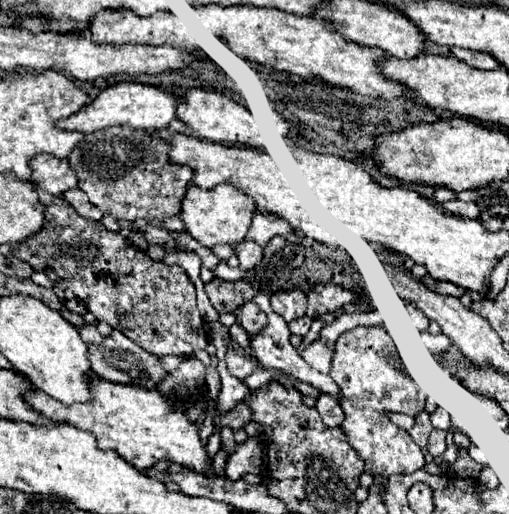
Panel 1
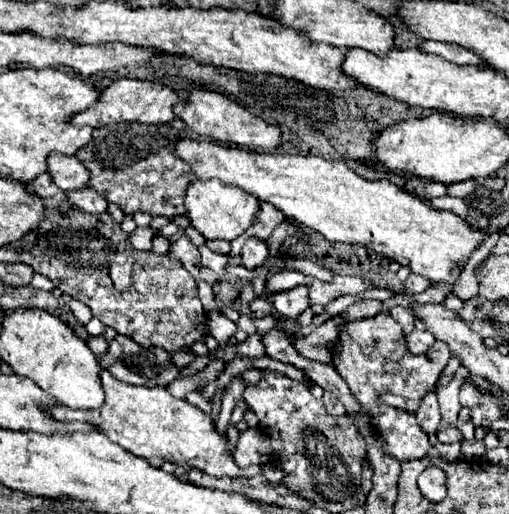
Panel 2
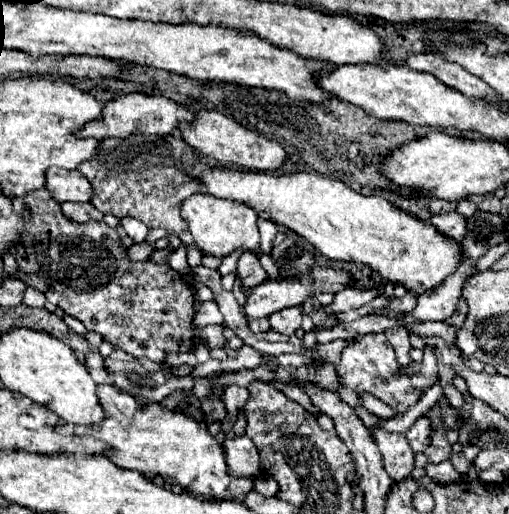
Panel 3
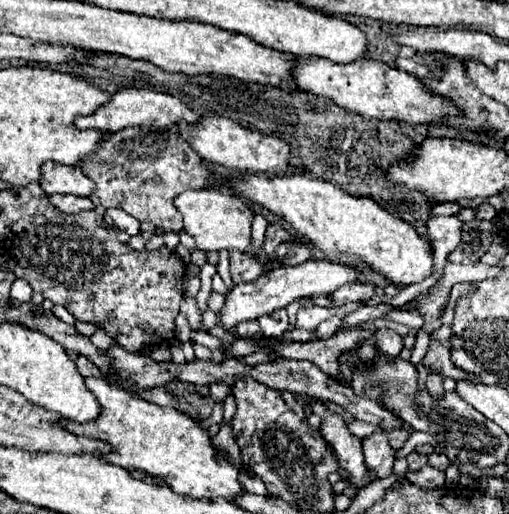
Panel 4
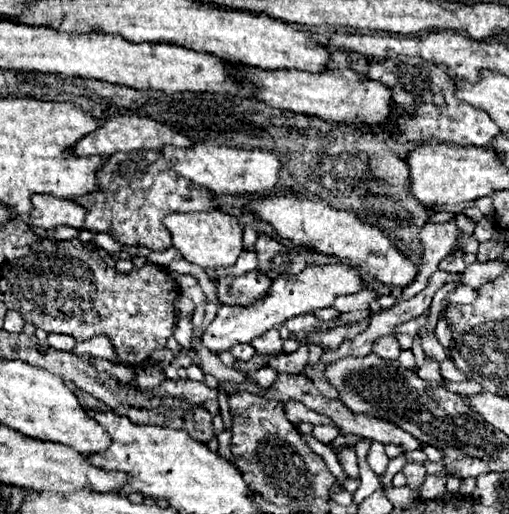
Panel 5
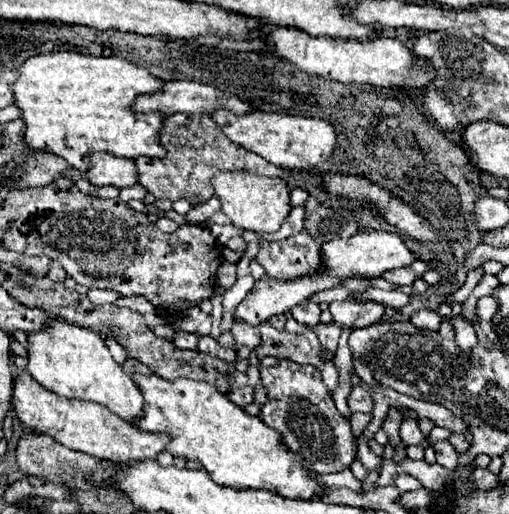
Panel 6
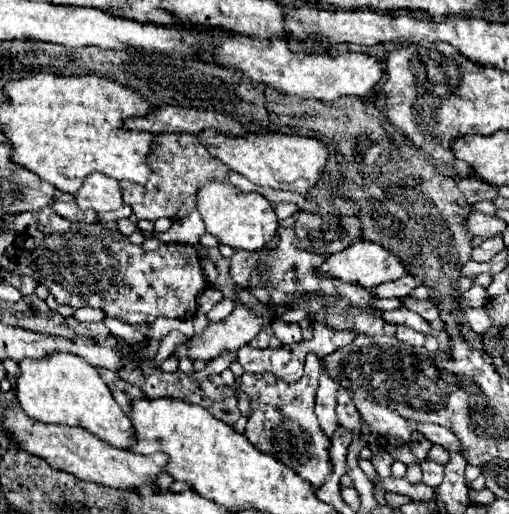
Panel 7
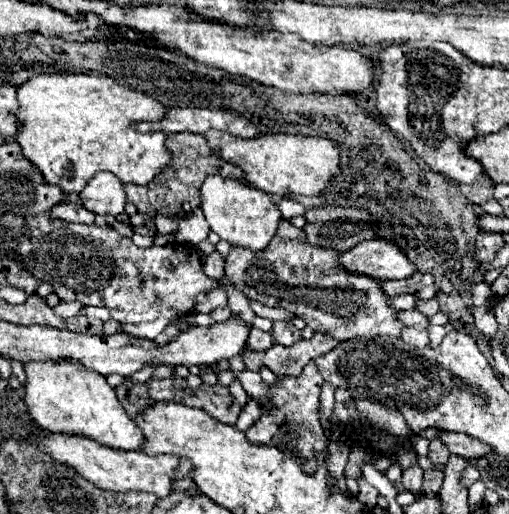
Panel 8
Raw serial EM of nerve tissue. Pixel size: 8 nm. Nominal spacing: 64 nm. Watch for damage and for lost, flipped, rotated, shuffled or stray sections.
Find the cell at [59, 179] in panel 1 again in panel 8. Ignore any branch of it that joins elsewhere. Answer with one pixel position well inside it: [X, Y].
[103, 195]

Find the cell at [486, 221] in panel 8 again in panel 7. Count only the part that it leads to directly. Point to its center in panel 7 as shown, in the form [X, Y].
[481, 225]

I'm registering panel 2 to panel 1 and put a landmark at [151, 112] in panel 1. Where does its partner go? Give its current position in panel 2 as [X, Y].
[145, 109]

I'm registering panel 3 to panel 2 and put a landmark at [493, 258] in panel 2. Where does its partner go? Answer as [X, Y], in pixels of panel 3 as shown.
[486, 277]

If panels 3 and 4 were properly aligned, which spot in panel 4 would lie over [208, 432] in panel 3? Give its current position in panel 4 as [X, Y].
[192, 428]

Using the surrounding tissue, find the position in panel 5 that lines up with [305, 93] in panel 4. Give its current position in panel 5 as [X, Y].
[284, 108]

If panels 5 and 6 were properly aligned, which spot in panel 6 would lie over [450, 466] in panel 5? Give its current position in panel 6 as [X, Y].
[481, 443]

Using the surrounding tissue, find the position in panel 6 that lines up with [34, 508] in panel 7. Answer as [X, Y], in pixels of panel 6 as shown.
[47, 485]

